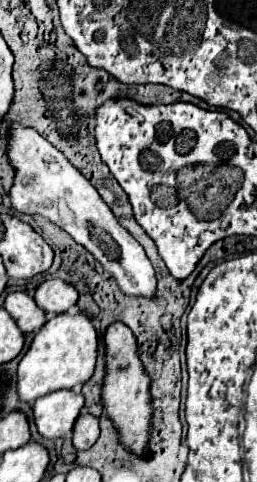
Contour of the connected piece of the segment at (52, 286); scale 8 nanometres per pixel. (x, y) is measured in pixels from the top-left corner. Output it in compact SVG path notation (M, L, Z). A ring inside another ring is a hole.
M47 279L35 291L35 301L43 311L47 311L47 315L69 311L77 303L77 299L77 289L63 279Z

